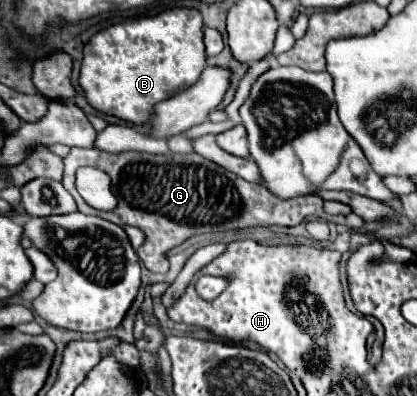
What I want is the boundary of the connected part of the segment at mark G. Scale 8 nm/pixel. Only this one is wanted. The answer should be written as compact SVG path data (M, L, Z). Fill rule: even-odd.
M72 147L64 157L64 177L62 183L70 195L74 195L78 211L84 213L84 201L74 189L74 173L82 165L92 165L106 171L112 177L114 193L118 197L118 207L114 211L100 211L98 215L110 221L126 221L126 225L134 225L142 229L146 235L144 245L136 251L146 269L154 273L168 271L168 259L164 253L188 237L200 231L232 231L246 227L264 227L264 225L282 225L294 227L310 217L320 217L326 221L342 223L346 227L360 229L364 227L364 219L356 213L350 215L326 215L324 201L318 195L296 197L294 201L276 201L270 197L266 189L258 183L244 181L242 177L222 169L220 165L198 157L196 153L188 155L150 155L150 153L106 153L96 147L82 149Z

